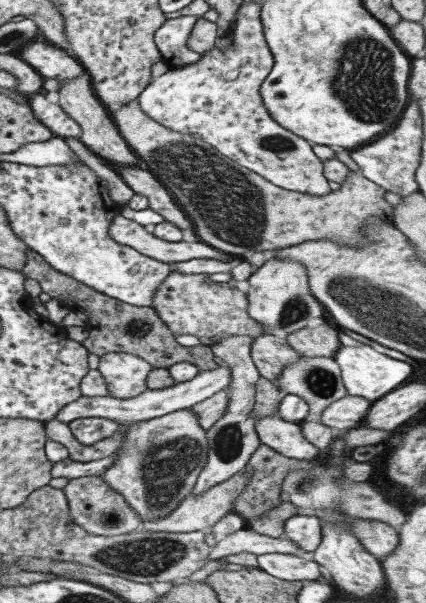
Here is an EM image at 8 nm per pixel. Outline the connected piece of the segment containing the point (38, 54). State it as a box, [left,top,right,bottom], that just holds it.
[18,37,84,83]

